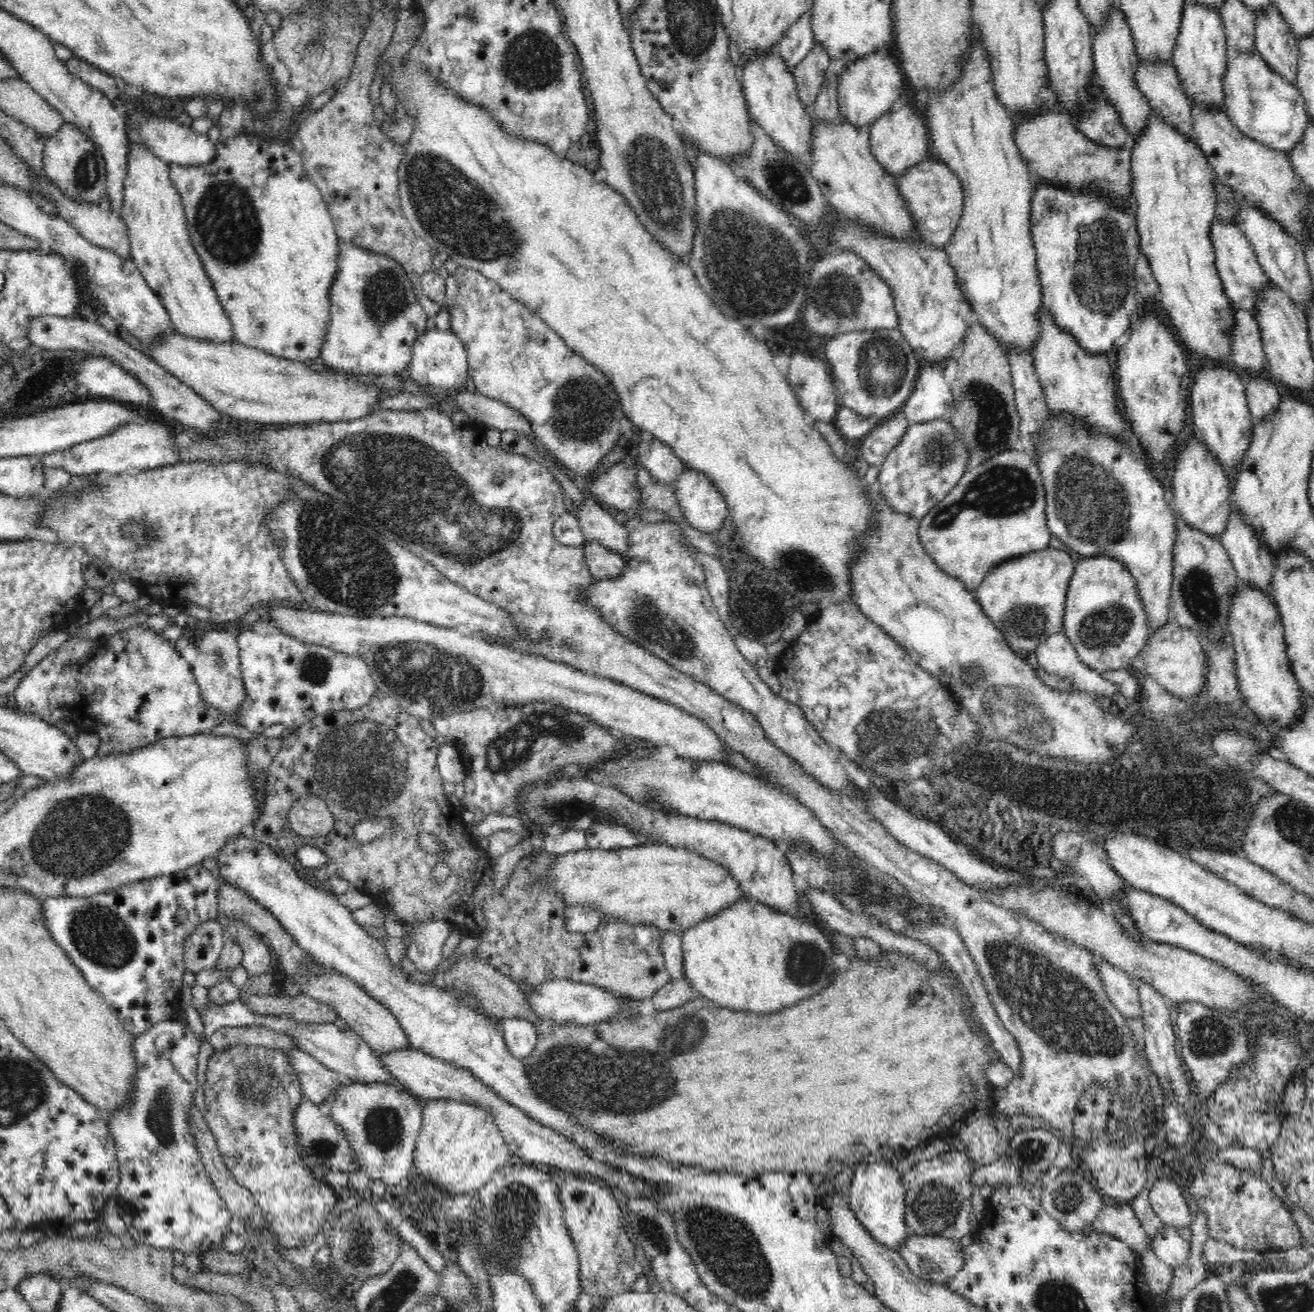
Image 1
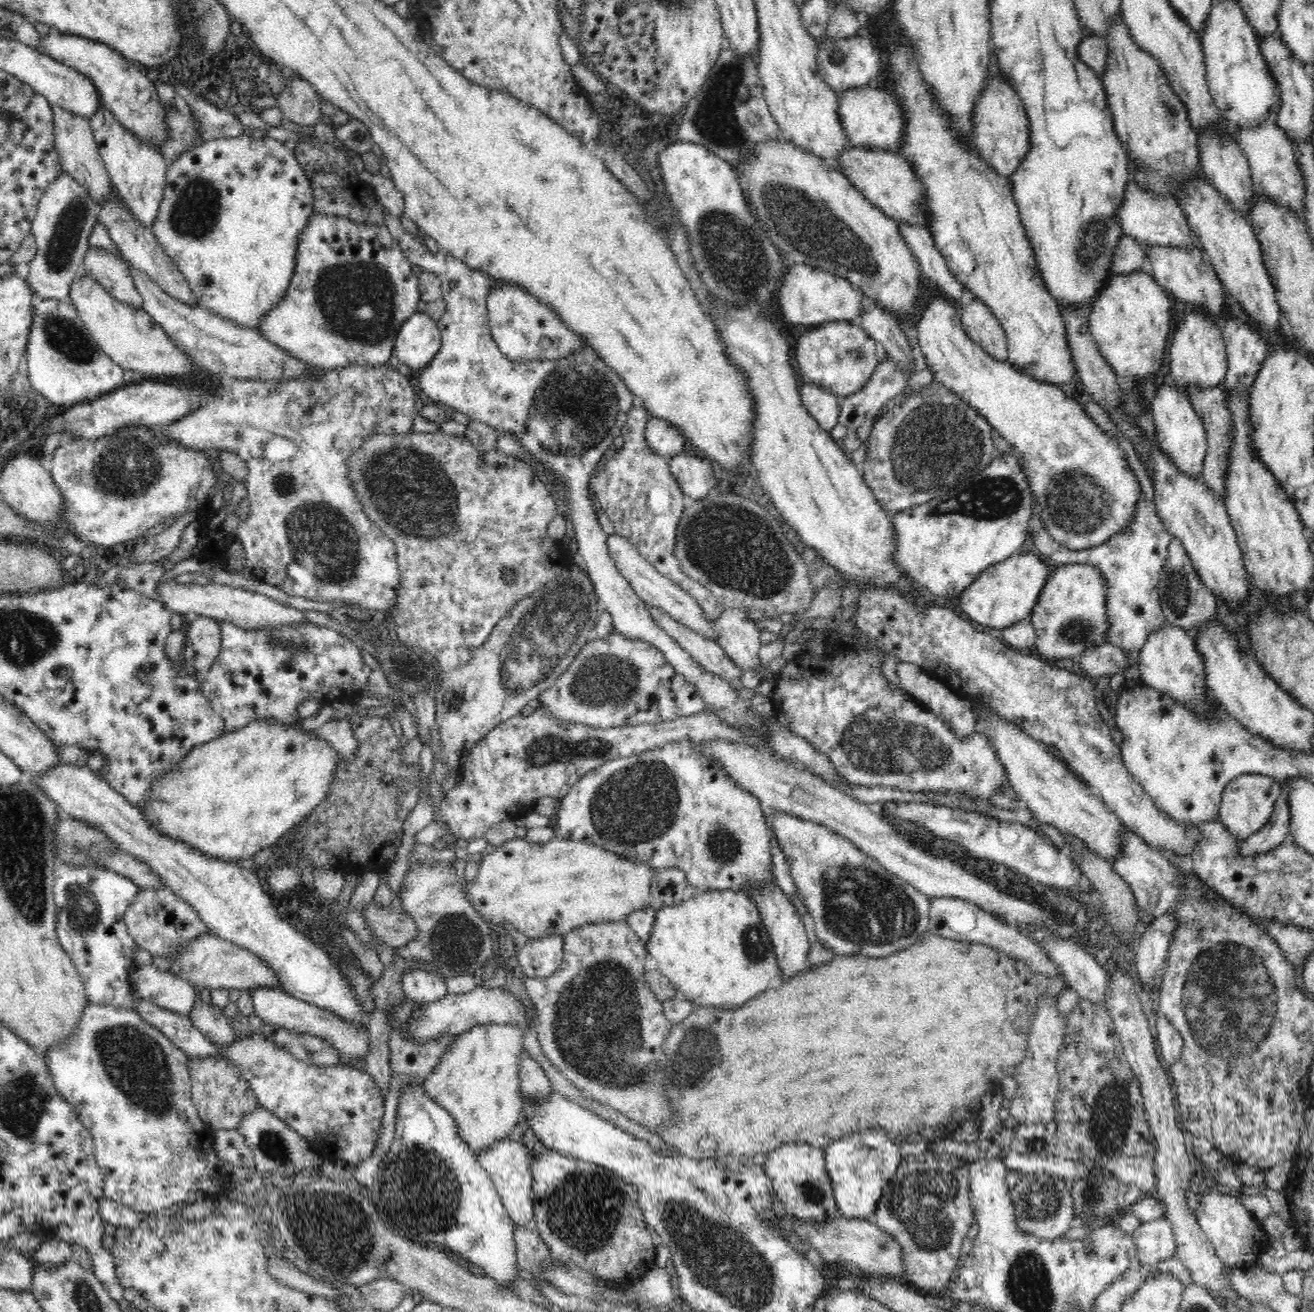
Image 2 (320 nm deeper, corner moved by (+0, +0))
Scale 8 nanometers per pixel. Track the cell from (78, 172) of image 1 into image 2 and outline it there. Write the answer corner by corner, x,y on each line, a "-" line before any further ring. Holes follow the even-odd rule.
66,171
58,174
46,188
31,224
37,251
28,263
27,285
35,296
70,301
70,285
82,272
84,256
89,248
89,234
94,223
98,221
99,212
99,205
90,198
86,188

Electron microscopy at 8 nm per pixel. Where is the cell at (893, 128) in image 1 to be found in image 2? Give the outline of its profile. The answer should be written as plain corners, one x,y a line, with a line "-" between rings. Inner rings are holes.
866,85
838,93
838,116
850,147
863,149
894,148
902,138
904,115
900,104
888,92
875,85

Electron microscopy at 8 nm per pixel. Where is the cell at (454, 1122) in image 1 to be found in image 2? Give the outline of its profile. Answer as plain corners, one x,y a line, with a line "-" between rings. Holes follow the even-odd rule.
514,1023
474,1025
454,1036
448,1048
442,1053
436,1068
432,1069
422,1084
424,1092
454,1117
460,1137
470,1145
470,1150
474,1151
476,1156
483,1148
488,1148
502,1138
508,1138
514,1126
518,1124
522,1112
520,1075
518,1075
522,1047
523,1032
520,1026

